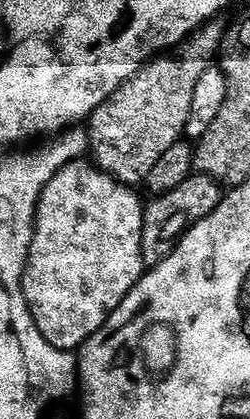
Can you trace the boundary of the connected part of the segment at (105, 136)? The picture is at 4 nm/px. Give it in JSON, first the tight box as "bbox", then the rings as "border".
{"bbox":[86,20,224,188],"border":[[[212,20],[170,52],[152,58],[130,80],[121,84],[113,96],[104,100],[92,112],[86,127],[90,153],[95,153],[95,165],[126,186],[135,188],[138,182],[139,185],[146,183],[161,155],[184,137],[197,80],[201,80],[201,72],[216,61],[215,53],[218,50],[220,53],[224,42],[222,24]]]}

